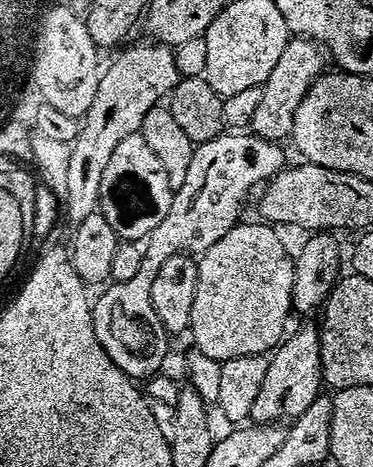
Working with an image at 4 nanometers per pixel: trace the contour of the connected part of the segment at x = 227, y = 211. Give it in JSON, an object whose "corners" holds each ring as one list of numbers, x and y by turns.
{"corners":[[222,133,210,141,195,144,190,169,186,169,182,185,173,190,170,213,166,213,165,219,148,234,143,244,144,256,138,273,130,277,130,281,109,282,97,299,95,296,92,303,94,333,110,361,114,361,129,379,144,381,163,368,160,366,168,355,170,336,156,315,128,315,128,307,145,312,151,308,150,285,154,285,154,277,158,277,158,269,166,257,202,253,214,245,214,241,222,241,222,237,241,222,240,210,252,186,263,184,286,166,284,151,280,147,283,146,279,142,259,139,251,133]]}

